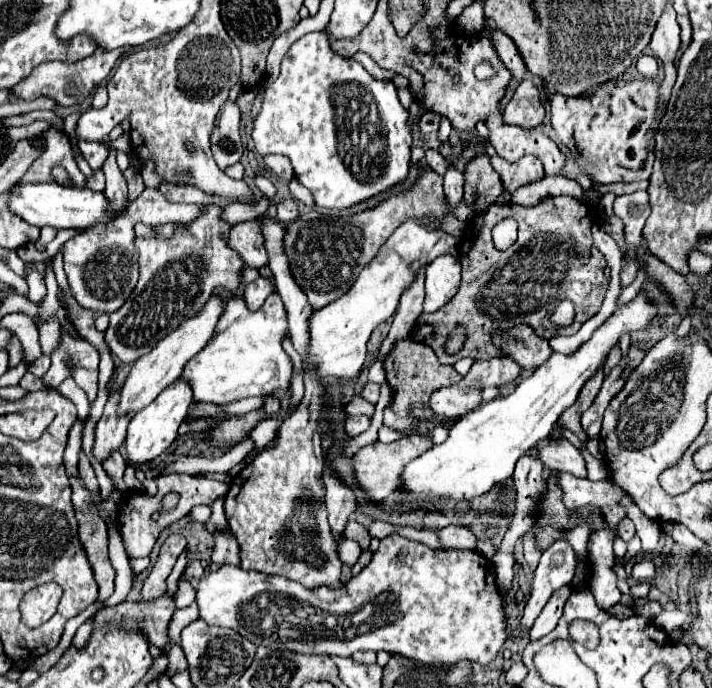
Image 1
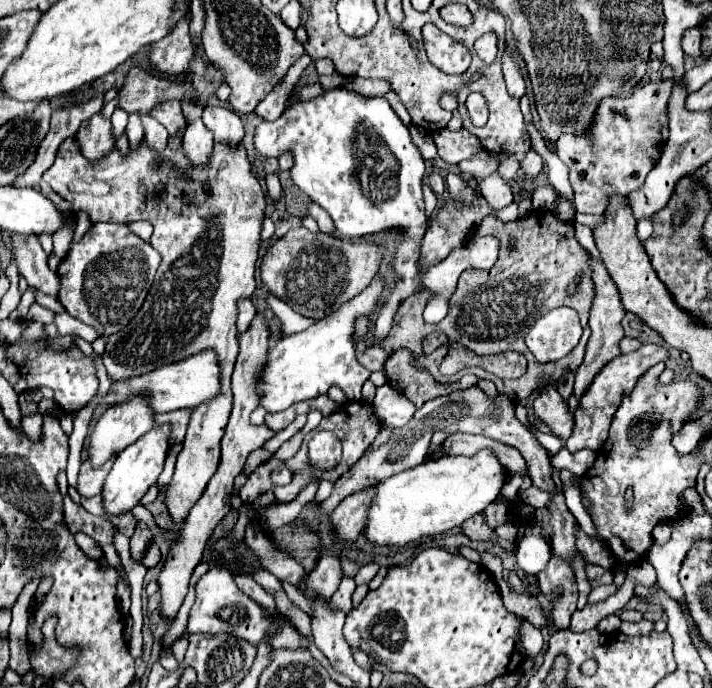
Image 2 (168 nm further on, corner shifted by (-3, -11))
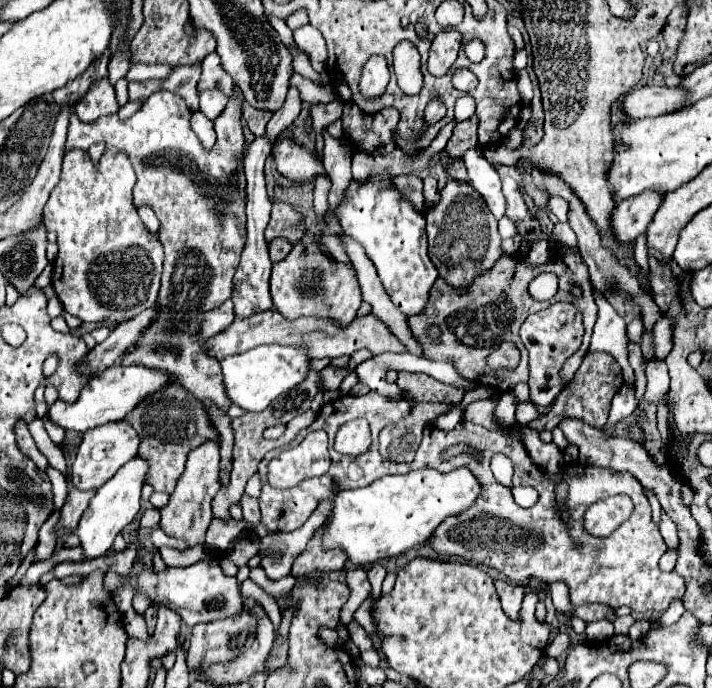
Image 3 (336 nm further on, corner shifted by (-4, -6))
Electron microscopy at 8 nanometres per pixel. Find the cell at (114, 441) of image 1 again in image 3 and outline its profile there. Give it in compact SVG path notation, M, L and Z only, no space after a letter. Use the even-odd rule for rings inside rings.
M70 487L70 493L68 493L68 499L62 507L62 521L58 523L56 527L56 533L60 529L76 529L78 525L78 519L82 517L84 509L88 507L88 501L92 499L94 491L74 491L74 487Z

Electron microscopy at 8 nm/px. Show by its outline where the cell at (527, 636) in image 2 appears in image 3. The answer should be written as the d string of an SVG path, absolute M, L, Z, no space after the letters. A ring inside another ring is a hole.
M559 633L552 641L549 642L545 650L549 656L557 658L571 645L572 641L569 636L565 633Z

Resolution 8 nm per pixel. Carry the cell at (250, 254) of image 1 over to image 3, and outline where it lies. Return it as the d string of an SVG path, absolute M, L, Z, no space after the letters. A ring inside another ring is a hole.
M306 231L304 237L294 243L286 259L274 263L270 277L270 293L274 299L274 307L286 319L296 319L300 315L320 315L334 317L344 325L356 317L356 311L362 303L354 267L350 263L340 263L330 255L326 257L320 251L314 233L310 231Z

